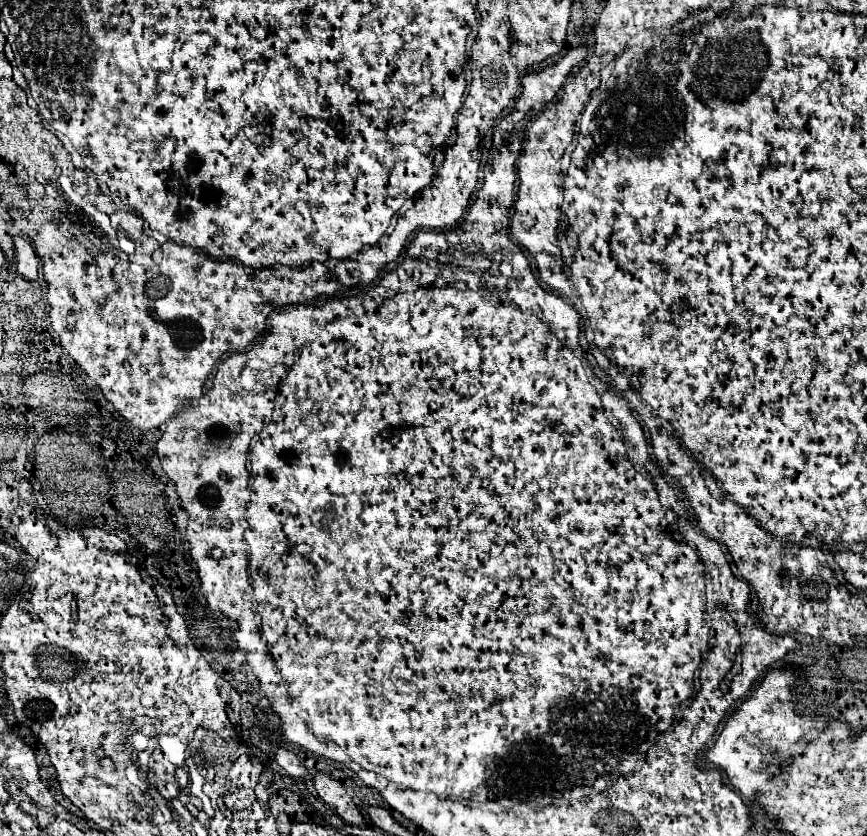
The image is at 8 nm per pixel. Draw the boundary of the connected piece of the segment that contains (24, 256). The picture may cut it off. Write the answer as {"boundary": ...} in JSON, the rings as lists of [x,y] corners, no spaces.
{"boundary":[[[14,237],[14,247],[16,247],[16,267],[26,279],[36,279],[38,277],[38,253],[30,245],[28,239]]]}

